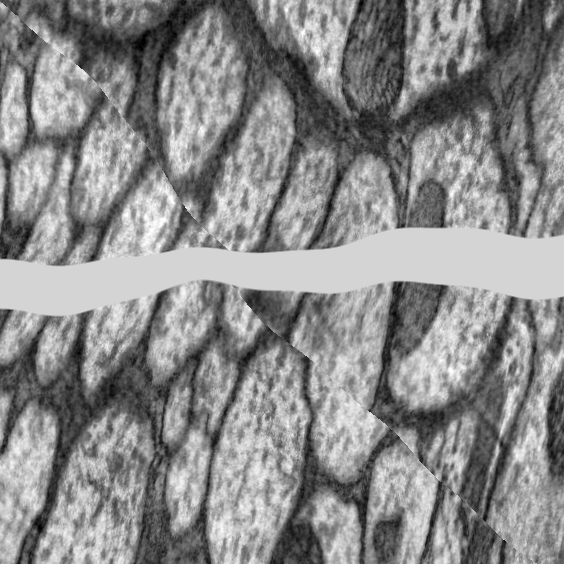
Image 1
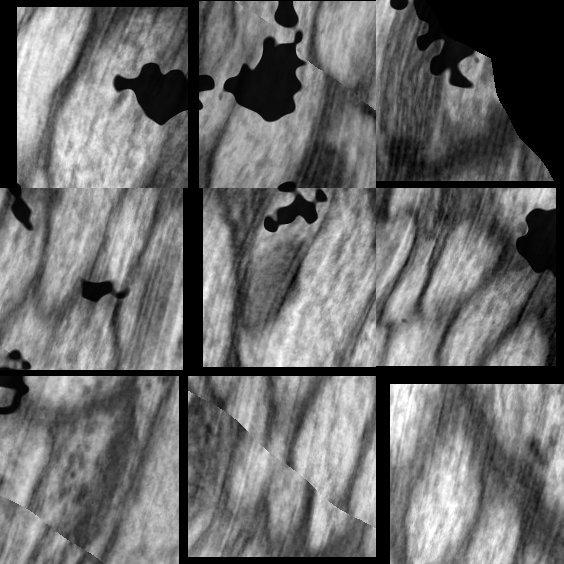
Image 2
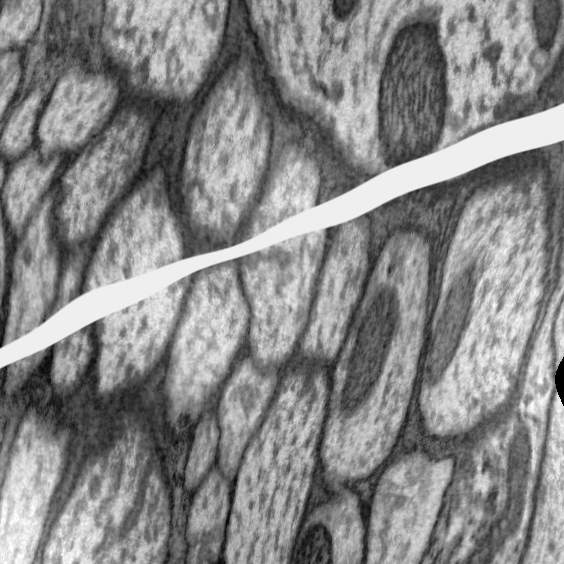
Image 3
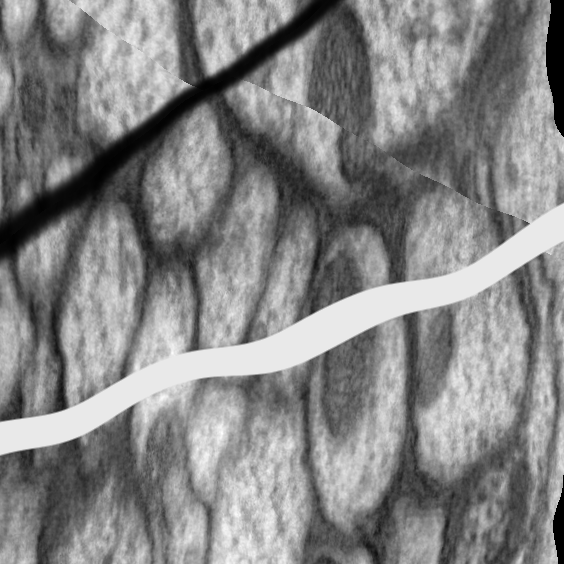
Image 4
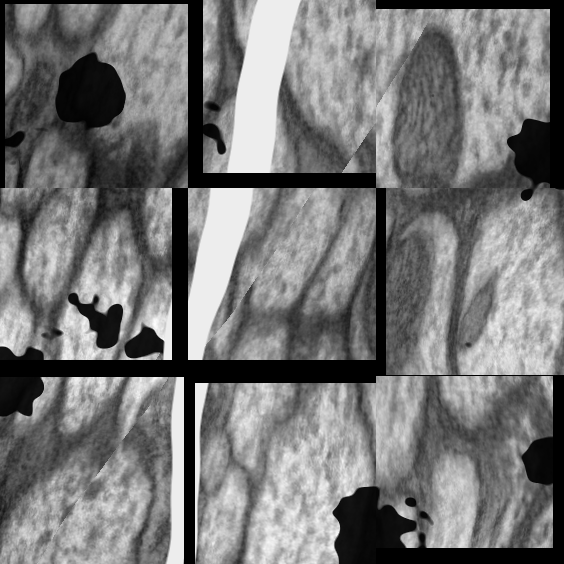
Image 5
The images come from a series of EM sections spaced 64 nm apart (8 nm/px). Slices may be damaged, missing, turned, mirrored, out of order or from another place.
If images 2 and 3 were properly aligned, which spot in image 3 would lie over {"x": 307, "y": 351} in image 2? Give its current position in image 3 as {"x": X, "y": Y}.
{"x": 478, "y": 373}

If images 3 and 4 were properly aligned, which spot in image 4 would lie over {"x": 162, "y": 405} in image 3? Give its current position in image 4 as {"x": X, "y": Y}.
{"x": 131, "y": 435}

